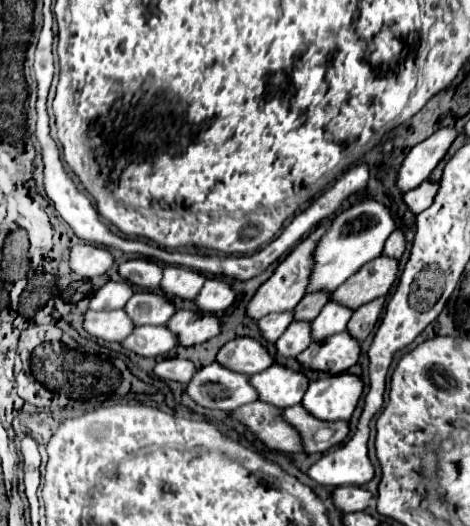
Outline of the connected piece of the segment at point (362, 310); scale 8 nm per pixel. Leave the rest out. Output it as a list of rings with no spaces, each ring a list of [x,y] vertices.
[[[383,297],[381,299],[375,299],[363,307],[359,307],[353,317],[349,319],[349,325],[347,325],[347,333],[351,333],[351,337],[355,337],[357,341],[363,341],[375,327],[377,319],[379,319],[379,313],[381,313],[381,307],[383,307]]]

